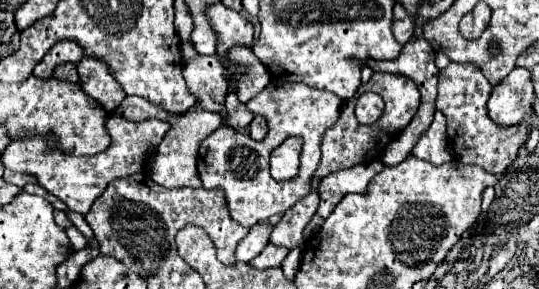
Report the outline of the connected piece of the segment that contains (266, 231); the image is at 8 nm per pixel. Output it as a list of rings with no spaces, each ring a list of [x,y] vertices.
[[[275,214],[271,216],[266,222],[260,222],[256,226],[250,228],[248,236],[238,244],[236,248],[236,258],[240,262],[250,262],[254,260],[268,244],[268,238],[270,238],[270,232],[272,228],[281,220],[283,214]]]

